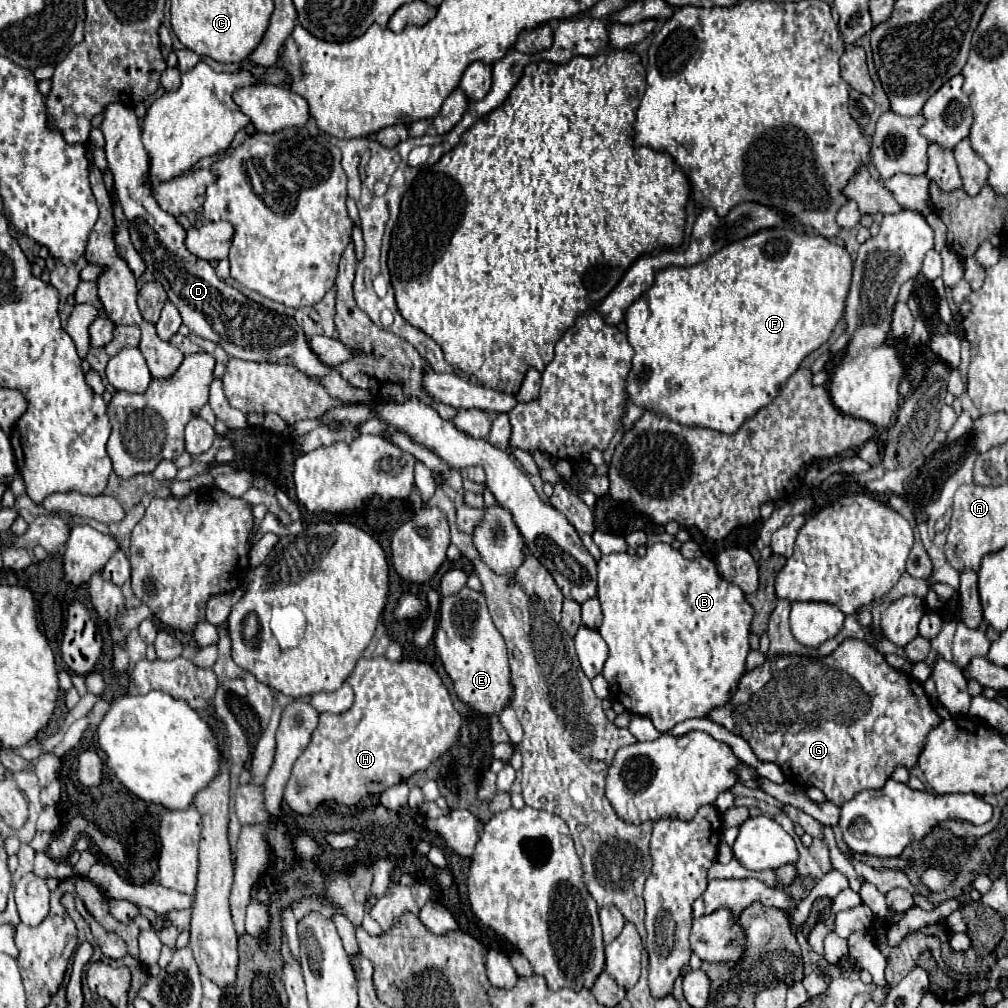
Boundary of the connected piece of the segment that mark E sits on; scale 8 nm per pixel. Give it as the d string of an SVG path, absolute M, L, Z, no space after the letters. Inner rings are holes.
M463 587L455 595L441 597L439 605L439 623L435 629L433 643L441 655L445 671L453 679L457 697L469 705L471 709L491 717L493 713L501 713L505 705L509 705L513 687L509 683L509 661L507 649L501 633L495 629L483 593Z

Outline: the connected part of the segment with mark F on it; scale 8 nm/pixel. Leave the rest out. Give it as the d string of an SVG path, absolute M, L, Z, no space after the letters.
M791 227L759 231L747 239L741 239L741 241L735 241L735 243L723 247L721 251L713 253L711 257L707 257L705 261L695 263L695 265L659 269L655 273L653 285L645 291L645 301L641 295L637 301L631 303L631 307L625 313L625 323L629 321L627 339L629 339L631 347L635 349L633 365L631 365L631 371L625 381L627 401L631 401L643 409L655 411L659 415L665 415L671 421L679 421L681 425L707 427L707 429L715 429L721 433L735 433L743 425L743 421L747 421L759 409L769 405L779 395L779 389L785 385L785 381L797 371L801 361L809 353L817 351L831 337L833 329L837 327L837 323L845 311L845 299L849 293L849 285L851 285L851 271L853 271L853 261L845 247L839 247L837 243L833 243L825 237L819 237L815 233L801 233Z

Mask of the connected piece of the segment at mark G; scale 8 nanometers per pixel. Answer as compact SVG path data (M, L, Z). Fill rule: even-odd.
M845 639L831 655L821 659L797 655L769 657L761 667L745 671L731 701L719 709L711 709L707 719L743 737L761 761L779 765L789 783L817 787L825 793L827 801L835 805L843 805L863 789L881 789L883 781L887 781L897 767L913 769L929 731L943 721L921 683L917 689L915 679L893 669L875 647L857 639ZM881 715L895 721L893 733L875 733L873 725Z

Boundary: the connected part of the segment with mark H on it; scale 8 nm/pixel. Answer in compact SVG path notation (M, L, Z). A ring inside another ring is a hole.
M383 655L377 659L359 659L347 683L355 691L353 707L339 715L319 715L319 725L313 731L311 743L297 757L285 785L285 801L297 813L313 813L323 801L357 805L365 795L383 793L387 787L409 779L413 773L425 771L459 741L461 715L453 707L441 677L429 663L415 659L389 661L383 659Z

